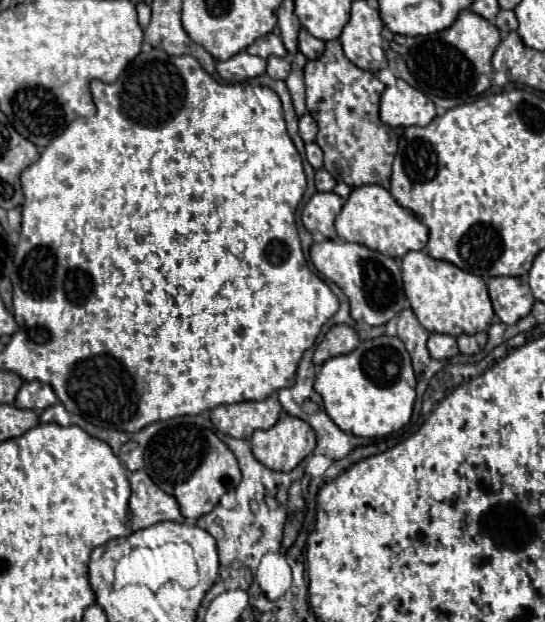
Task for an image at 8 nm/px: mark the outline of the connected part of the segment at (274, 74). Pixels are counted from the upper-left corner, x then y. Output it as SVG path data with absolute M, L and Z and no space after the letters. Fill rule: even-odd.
M270 56L268 58L268 70L266 74L274 80L286 80L288 72L290 72L290 60L288 58L278 58L278 56Z

